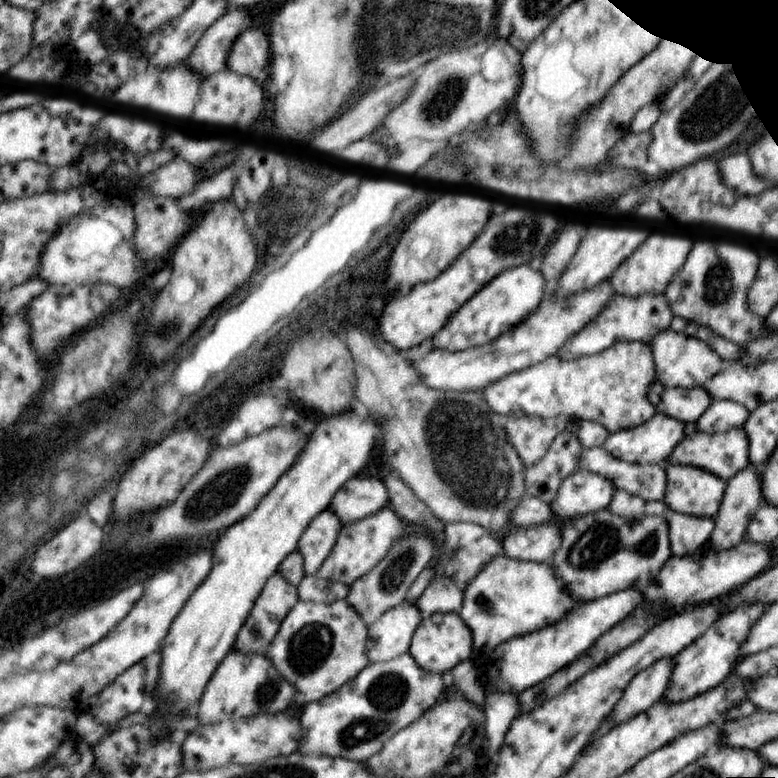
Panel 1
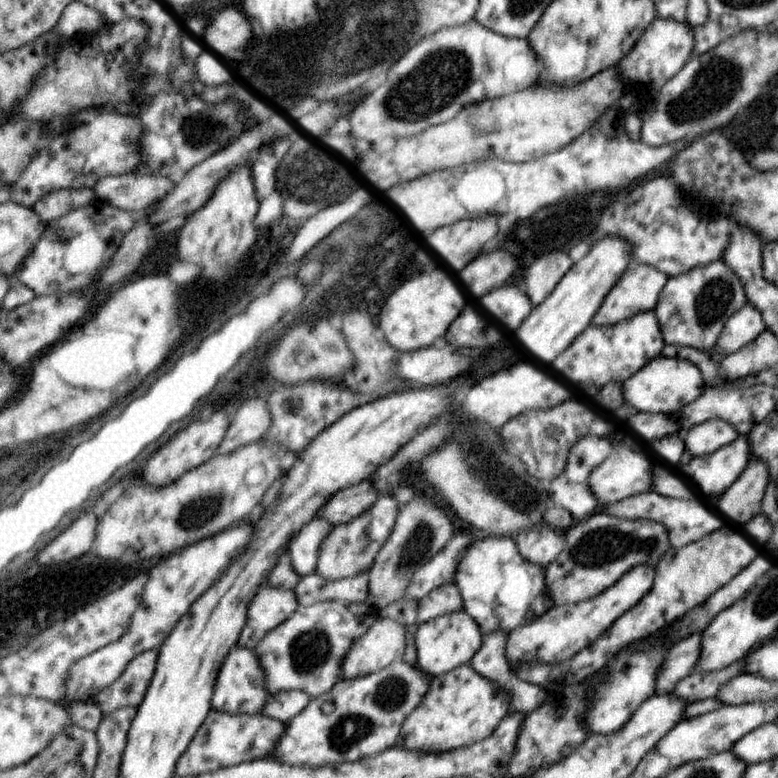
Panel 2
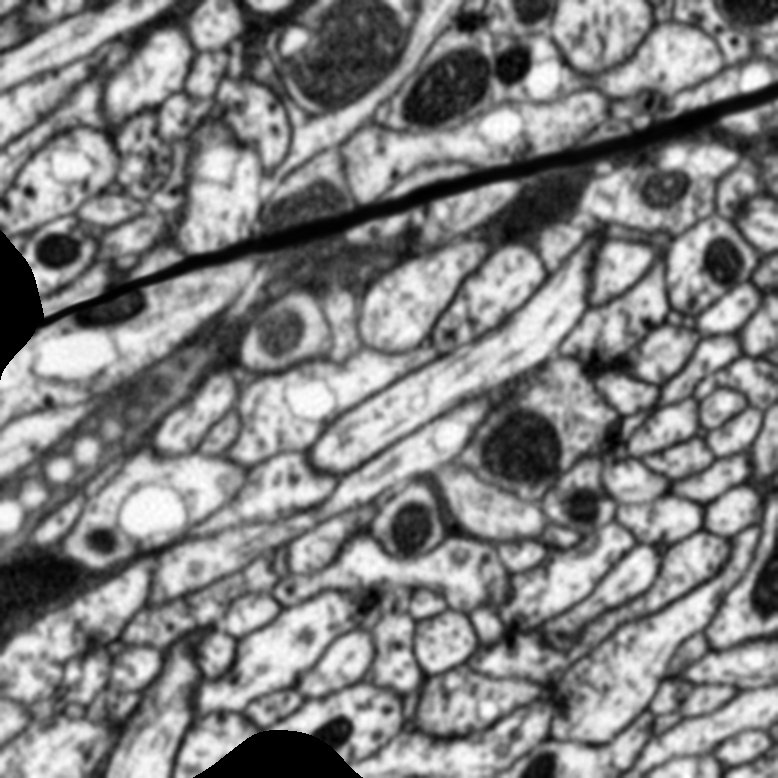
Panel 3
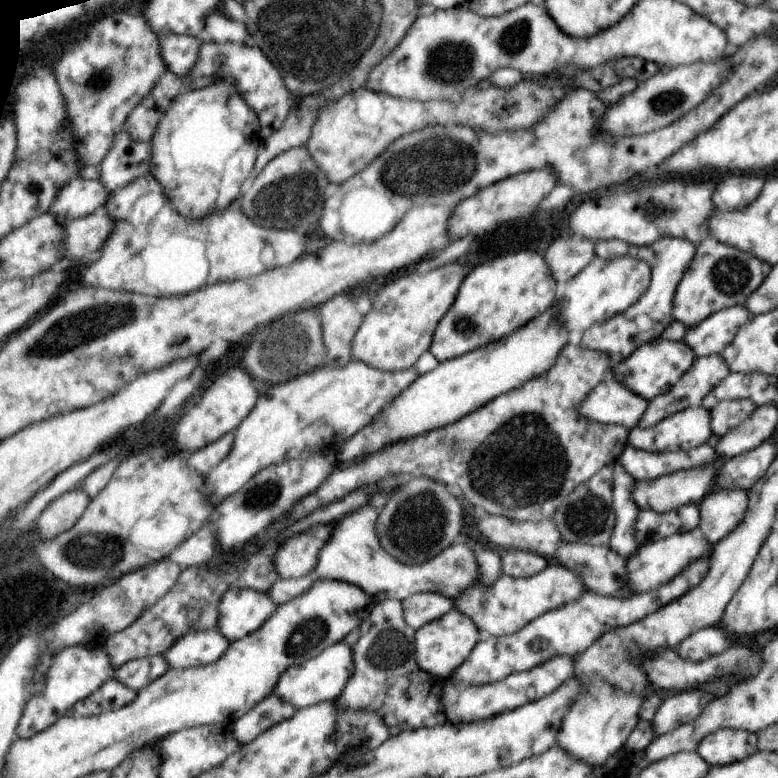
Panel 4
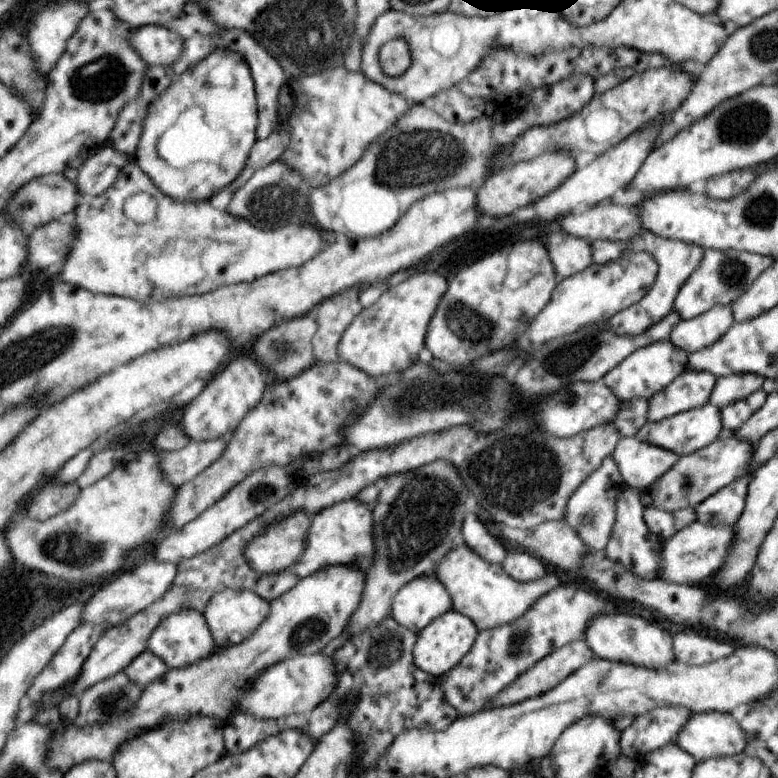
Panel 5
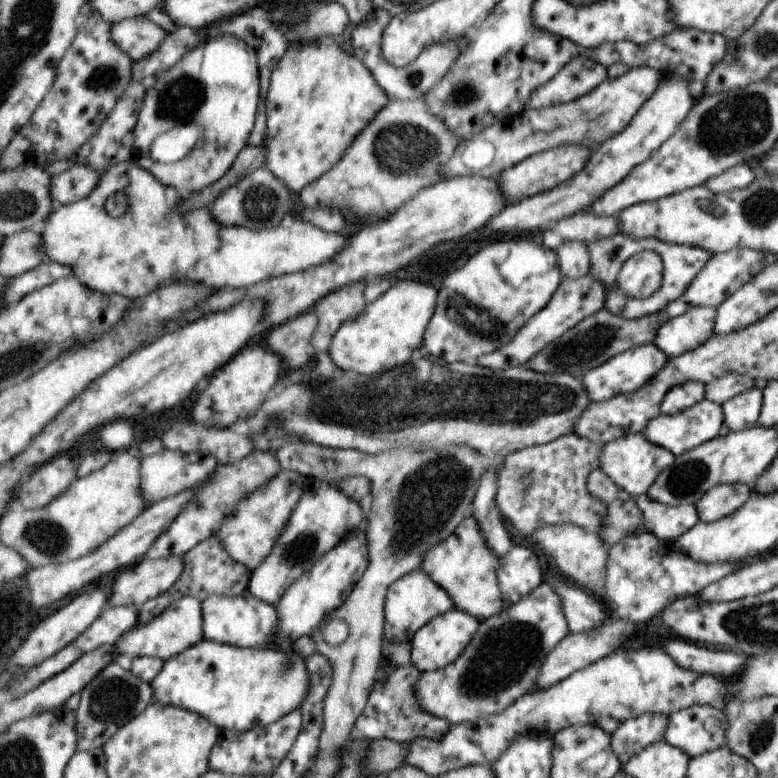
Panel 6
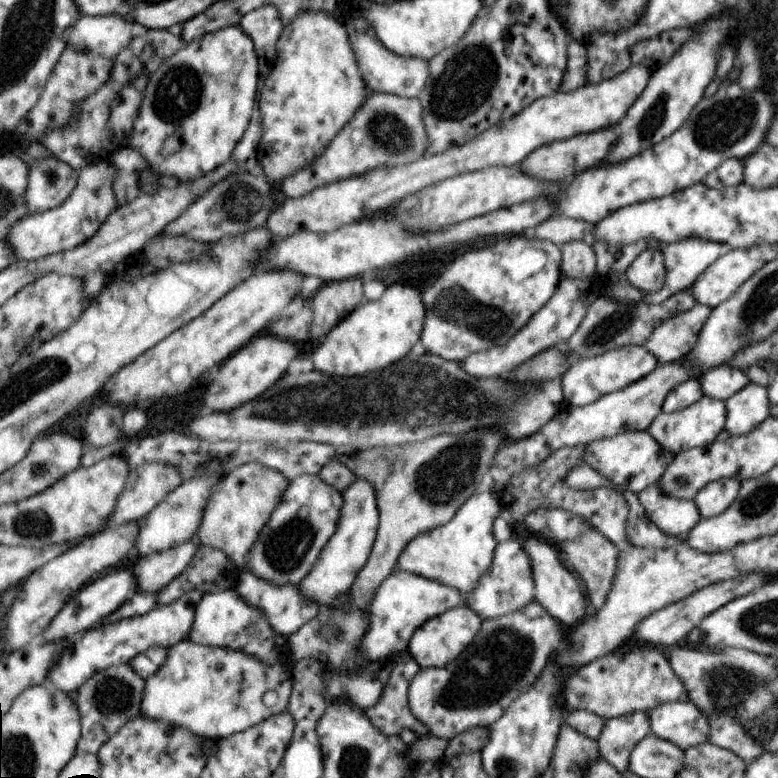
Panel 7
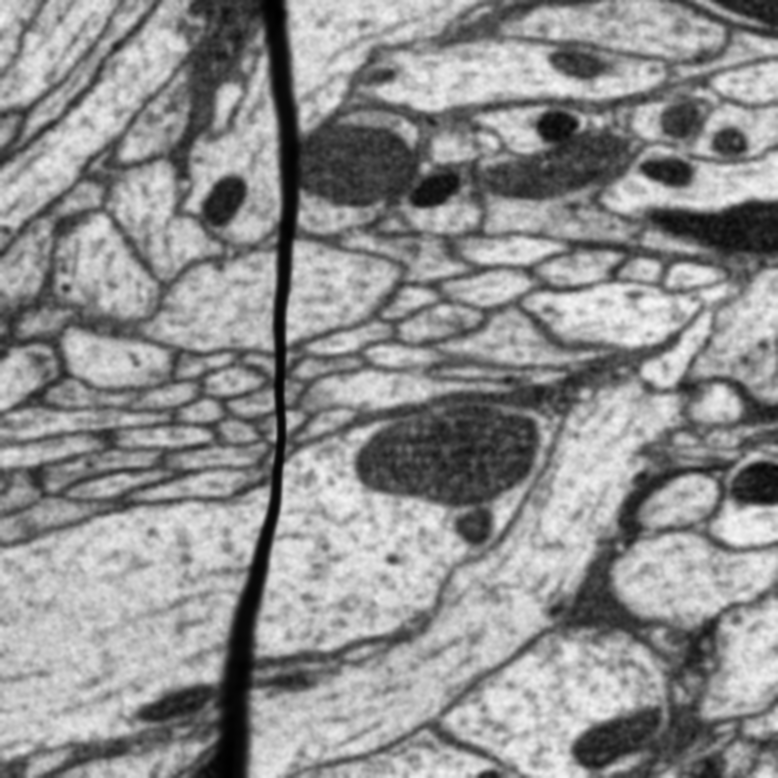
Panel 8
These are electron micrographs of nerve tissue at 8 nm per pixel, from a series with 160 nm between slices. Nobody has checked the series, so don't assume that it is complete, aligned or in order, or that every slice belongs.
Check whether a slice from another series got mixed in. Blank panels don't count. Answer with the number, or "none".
8

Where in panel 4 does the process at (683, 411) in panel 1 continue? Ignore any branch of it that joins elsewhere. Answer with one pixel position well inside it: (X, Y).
(610, 403)

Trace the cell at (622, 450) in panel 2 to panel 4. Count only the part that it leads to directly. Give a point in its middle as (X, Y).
(690, 487)

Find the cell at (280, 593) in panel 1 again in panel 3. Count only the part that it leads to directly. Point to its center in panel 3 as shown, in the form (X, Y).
(255, 611)

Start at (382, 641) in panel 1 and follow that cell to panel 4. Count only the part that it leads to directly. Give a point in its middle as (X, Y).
(323, 679)

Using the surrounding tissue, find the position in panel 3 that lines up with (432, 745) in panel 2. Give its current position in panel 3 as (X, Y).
(427, 748)

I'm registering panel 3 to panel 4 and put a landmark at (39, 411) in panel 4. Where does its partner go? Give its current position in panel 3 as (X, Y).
(34, 396)

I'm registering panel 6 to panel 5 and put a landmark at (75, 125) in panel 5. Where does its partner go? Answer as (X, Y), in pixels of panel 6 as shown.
(75, 125)

